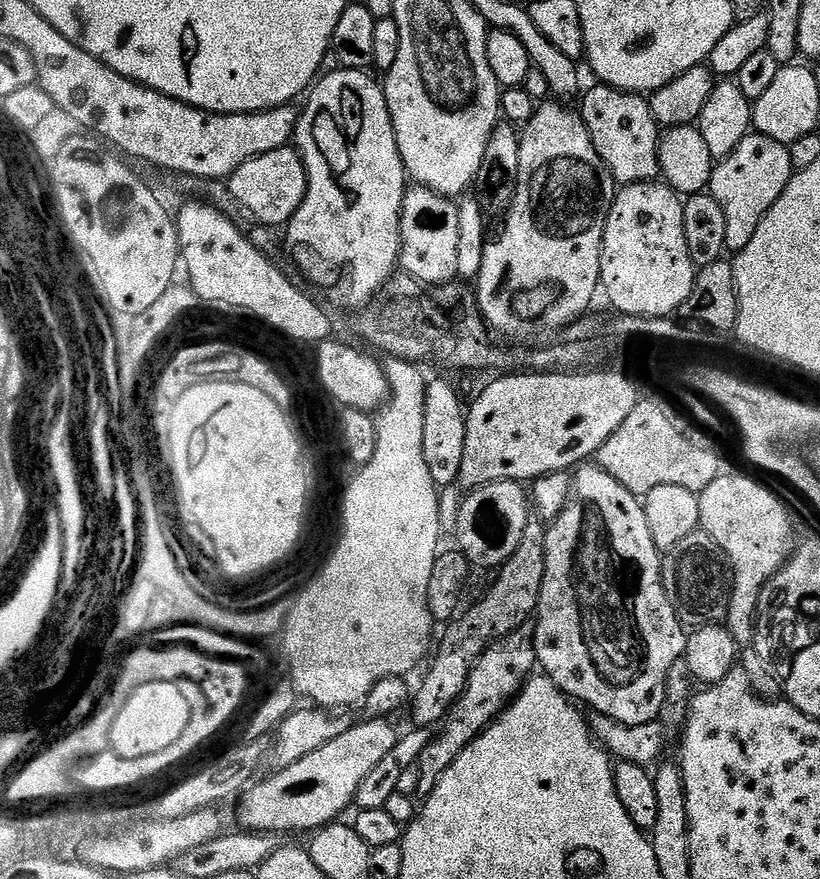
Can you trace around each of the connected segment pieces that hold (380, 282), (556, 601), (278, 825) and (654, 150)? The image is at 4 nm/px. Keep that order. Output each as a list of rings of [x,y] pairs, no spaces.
[[[340,67],[336,73],[329,76],[320,76],[315,81],[314,87],[307,93],[306,99],[303,101],[304,112],[299,113],[296,122],[296,135],[294,137],[294,147],[300,153],[300,157],[304,162],[304,169],[308,175],[308,189],[306,190],[306,198],[302,202],[302,206],[292,215],[291,220],[286,225],[288,231],[288,244],[292,247],[292,256],[304,268],[309,268],[312,272],[317,272],[320,276],[328,276],[331,272],[336,272],[339,268],[345,268],[346,271],[337,278],[336,284],[340,287],[340,300],[344,304],[349,304],[352,310],[367,308],[377,298],[376,295],[380,291],[382,293],[389,287],[390,281],[397,275],[398,265],[400,262],[400,219],[402,218],[402,208],[404,206],[404,194],[406,191],[406,173],[404,171],[404,163],[400,157],[398,150],[398,142],[394,138],[394,126],[390,118],[390,110],[386,106],[386,98],[384,97],[384,89],[381,81],[375,75],[369,74],[367,71],[358,68],[342,68]]]
[[[585,463],[575,469],[572,497],[568,500],[568,505],[562,510],[562,514],[558,514],[556,520],[547,525],[547,529],[546,574],[542,578],[540,606],[534,617],[537,665],[542,669],[543,675],[549,676],[562,689],[565,696],[579,702],[585,709],[602,714],[606,718],[614,718],[619,724],[626,726],[642,726],[659,721],[661,719],[660,711],[666,708],[666,678],[670,666],[684,658],[688,637],[685,625],[681,624],[674,606],[670,606],[670,598],[664,589],[662,553],[654,546],[654,537],[650,534],[650,522],[646,522],[641,497],[626,490],[626,486],[622,486],[622,482],[618,482],[610,474],[606,474],[606,470],[602,470],[595,463]]]
[[[391,719],[363,723],[353,723],[345,732],[338,734],[334,742],[326,742],[326,746],[314,750],[314,754],[306,754],[306,758],[273,771],[273,776],[266,777],[261,784],[253,783],[239,801],[239,827],[269,834],[311,834],[318,828],[339,821],[343,817],[340,815],[355,805],[358,786],[362,786],[366,774],[370,774],[370,770],[374,770],[374,766],[378,766],[390,750],[394,750],[401,737]]]
[[[597,83],[592,92],[592,104],[579,105],[580,117],[598,150],[598,158],[612,172],[617,185],[647,184],[661,175],[660,137],[662,129],[657,124],[652,105],[643,95],[623,92],[608,84]]]

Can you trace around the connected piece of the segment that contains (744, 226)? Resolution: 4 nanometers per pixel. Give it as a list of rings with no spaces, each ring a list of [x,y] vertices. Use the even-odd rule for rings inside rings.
[[[759,134],[742,138],[736,149],[713,167],[710,195],[726,214],[726,249],[729,253],[741,252],[750,238],[754,238],[758,222],[762,222],[770,206],[778,202],[782,190],[786,190],[793,175],[788,145]]]

